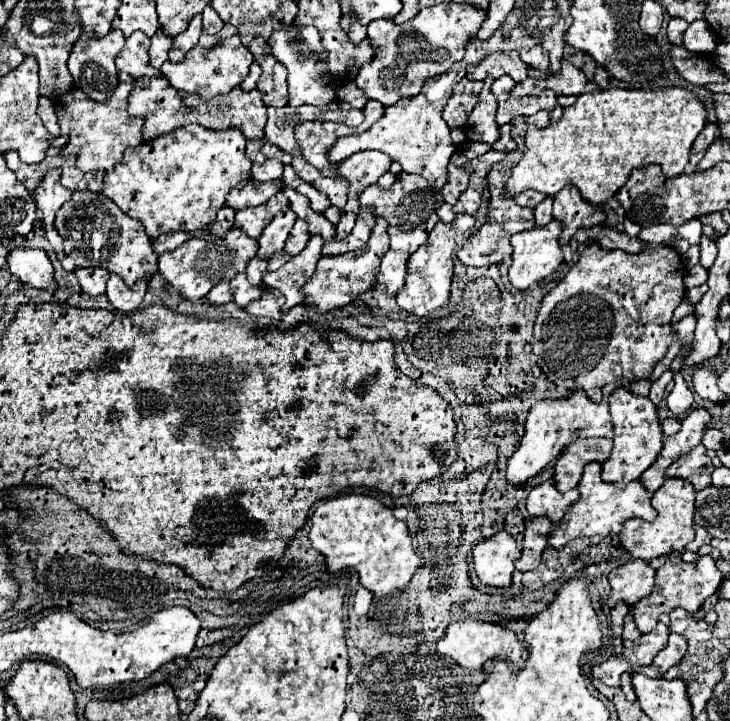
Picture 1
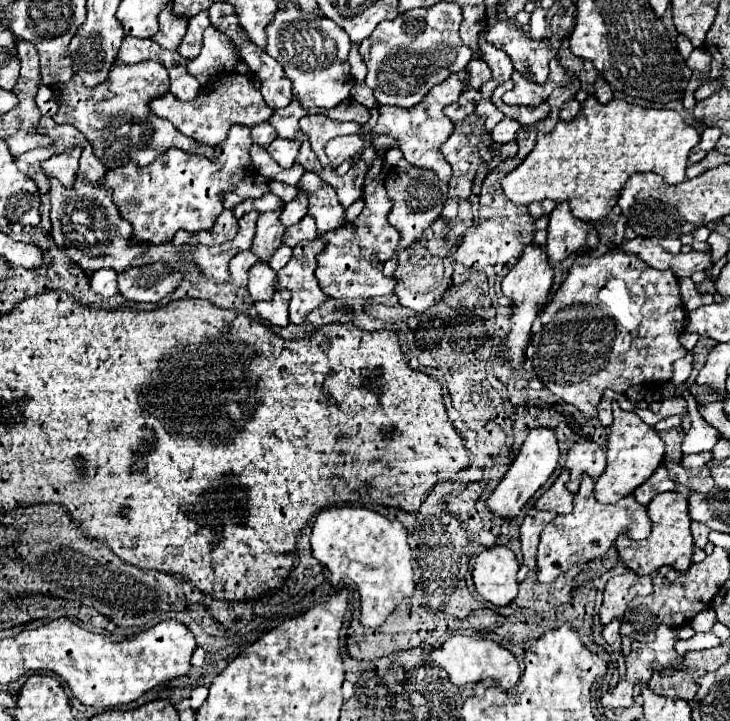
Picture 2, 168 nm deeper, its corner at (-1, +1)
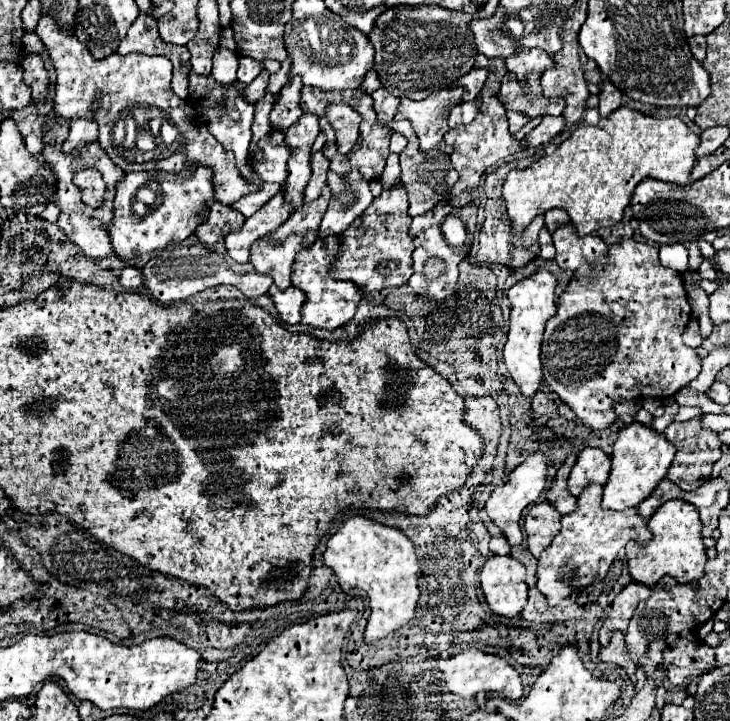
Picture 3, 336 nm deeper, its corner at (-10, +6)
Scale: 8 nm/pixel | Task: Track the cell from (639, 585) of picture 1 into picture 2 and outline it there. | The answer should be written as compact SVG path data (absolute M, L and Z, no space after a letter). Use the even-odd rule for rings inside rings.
M625 571L623 575L611 577L605 587L603 605L599 611L601 625L609 625L613 619L621 619L627 603L637 595L649 595L653 591L651 577L639 577L633 571Z

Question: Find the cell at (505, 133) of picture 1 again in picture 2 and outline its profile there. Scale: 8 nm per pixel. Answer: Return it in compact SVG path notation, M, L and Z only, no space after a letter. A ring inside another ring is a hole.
M503 117L503 119L495 125L495 129L491 131L491 135L493 135L493 139L495 139L497 143L503 145L503 143L513 141L519 129L521 129L521 125L519 125L517 121L513 121L511 117Z

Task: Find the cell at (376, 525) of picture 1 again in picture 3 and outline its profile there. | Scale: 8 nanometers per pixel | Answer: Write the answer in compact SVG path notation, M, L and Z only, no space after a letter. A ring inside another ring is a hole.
M354 514L346 518L334 534L328 536L324 562L334 570L338 584L344 592L348 592L350 588L366 590L372 610L364 632L364 638L368 642L398 630L414 618L416 604L420 598L420 566L414 554L412 540L406 538L400 528L390 528L362 514Z

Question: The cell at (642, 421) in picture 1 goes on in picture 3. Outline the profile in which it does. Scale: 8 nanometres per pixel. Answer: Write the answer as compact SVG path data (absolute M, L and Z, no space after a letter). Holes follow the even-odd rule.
M630 422L626 428L620 430L618 440L614 442L612 470L610 470L610 478L604 486L602 508L624 510L630 506L638 506L646 496L652 494L652 490L658 486L658 482L662 478L666 478L674 454L676 454L674 444L668 442L662 434L658 434L652 426L646 426L640 422Z

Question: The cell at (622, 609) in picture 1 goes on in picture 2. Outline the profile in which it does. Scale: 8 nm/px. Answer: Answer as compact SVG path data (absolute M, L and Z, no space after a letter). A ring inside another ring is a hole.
M611 621L611 623L601 631L601 635L603 635L603 639L605 639L605 643L607 643L607 647L609 647L611 653L619 653L619 651L621 651L619 627L621 627L619 621Z

